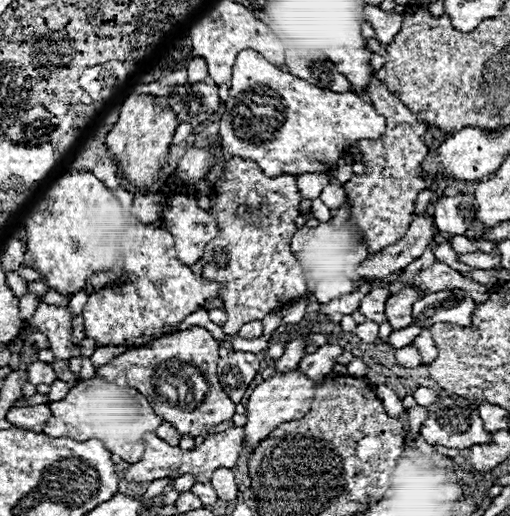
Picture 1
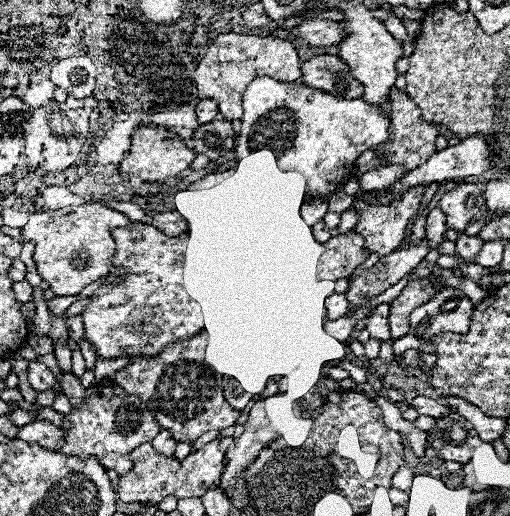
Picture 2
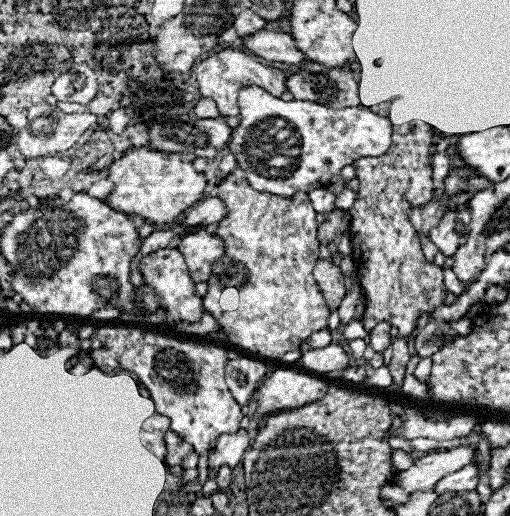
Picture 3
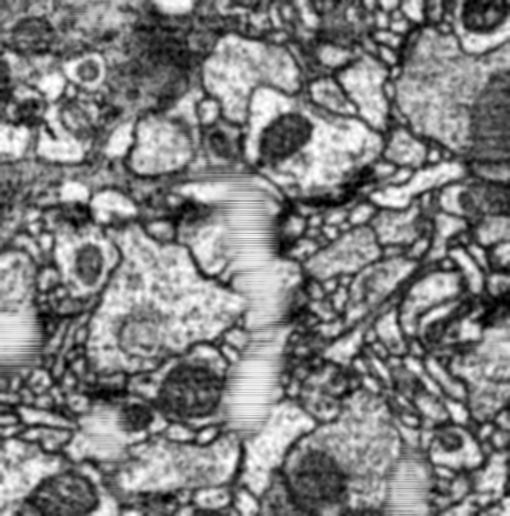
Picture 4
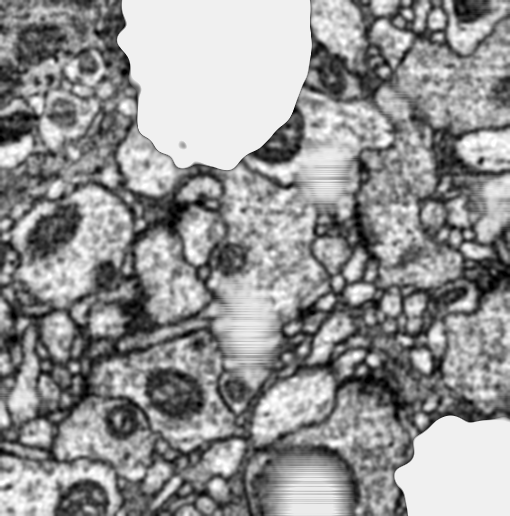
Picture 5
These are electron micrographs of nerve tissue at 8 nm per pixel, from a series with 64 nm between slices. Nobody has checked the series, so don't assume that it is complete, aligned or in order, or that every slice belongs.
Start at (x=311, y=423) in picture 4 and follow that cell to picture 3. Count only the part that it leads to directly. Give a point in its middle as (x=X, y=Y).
(x=303, y=383)

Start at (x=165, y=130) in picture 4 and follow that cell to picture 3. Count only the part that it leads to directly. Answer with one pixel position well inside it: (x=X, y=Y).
(x=154, y=186)

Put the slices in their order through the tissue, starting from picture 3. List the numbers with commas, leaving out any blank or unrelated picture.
3, 5, 1, 2, 4

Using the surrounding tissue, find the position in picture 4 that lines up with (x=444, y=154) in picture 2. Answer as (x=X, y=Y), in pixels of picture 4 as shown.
(x=436, y=162)

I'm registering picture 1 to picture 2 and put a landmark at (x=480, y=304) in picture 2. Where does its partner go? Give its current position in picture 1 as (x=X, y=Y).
(x=484, y=302)

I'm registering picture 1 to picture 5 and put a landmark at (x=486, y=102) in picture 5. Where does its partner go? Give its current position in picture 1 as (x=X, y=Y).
(x=485, y=86)

